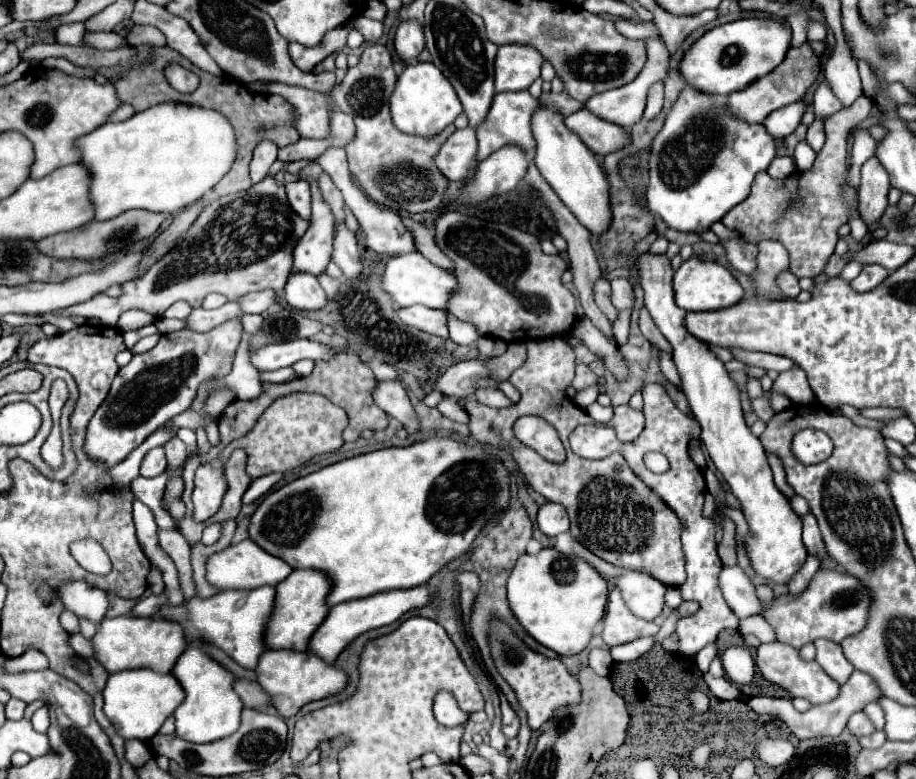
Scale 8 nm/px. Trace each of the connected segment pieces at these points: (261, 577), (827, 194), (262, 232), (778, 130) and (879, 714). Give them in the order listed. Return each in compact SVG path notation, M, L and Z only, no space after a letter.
M246 539L238 545L230 545L220 553L214 553L208 557L206 563L206 581L212 583L212 587L220 589L220 591L228 591L228 589L256 589L256 587L264 587L264 585L278 585L280 581L284 581L288 575L292 573L292 567L288 567L286 561L268 555L264 549L260 549L254 541Z
M858 97L850 107L830 115L824 119L826 145L818 153L814 167L808 173L796 173L788 179L776 181L766 171L760 171L752 183L752 191L748 199L732 207L728 215L724 215L722 223L726 227L738 229L746 241L758 243L762 239L778 239L790 253L790 271L796 277L816 277L822 273L826 261L834 253L838 241L838 227L848 221L848 205L840 197L840 185L846 183L848 169L848 129L858 127L874 103L868 97Z
M266 177L260 183L252 185L248 191L224 195L224 197L218 197L216 201L212 201L210 205L206 205L204 211L198 215L196 223L192 223L192 227L184 233L184 243L180 243L180 247L176 247L176 251L170 251L158 263L154 263L148 269L148 273L144 275L144 279L124 283L120 297L96 295L80 305L62 309L60 315L64 315L64 317L80 315L86 319L96 317L102 321L102 325L116 327L118 317L128 309L142 309L154 317L162 317L164 311L176 301L188 301L192 307L200 307L202 299L208 293L222 293L228 297L228 301L236 301L238 297L242 297L244 293L250 293L250 291L272 289L272 291L280 293L286 285L290 271L292 271L292 249L294 249L296 241L304 235L306 227L308 227L308 221L300 219L292 211L290 203L286 199L284 187L278 185L274 177Z
M798 101L798 103L792 103L792 105L786 105L784 109L776 109L772 111L764 121L762 125L766 127L766 131L772 135L772 137L788 137L798 125L800 125L800 117L802 113L806 111L806 103Z
M878 703L866 705L866 707L864 707L864 713L866 713L866 717L872 721L872 725L874 725L876 729L882 729L882 727L884 727L884 711L882 711L882 707L880 707Z

